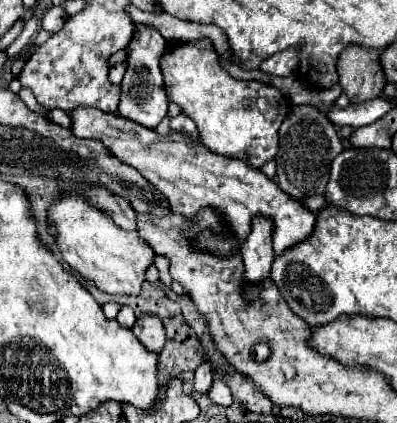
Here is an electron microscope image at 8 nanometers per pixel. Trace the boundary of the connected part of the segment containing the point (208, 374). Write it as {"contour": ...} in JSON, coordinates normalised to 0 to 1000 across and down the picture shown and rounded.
{"contour":[[[509,853],[509,863],[494,872],[489,920],[504,929],[524,929],[529,910],[534,910],[534,863],[529,863],[529,853]]]}

